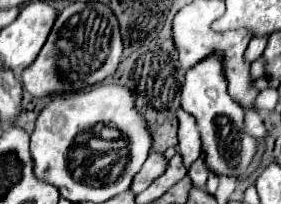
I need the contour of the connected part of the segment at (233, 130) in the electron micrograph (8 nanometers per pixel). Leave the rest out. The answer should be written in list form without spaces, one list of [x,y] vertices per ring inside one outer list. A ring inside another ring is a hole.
[[[211,55],[187,71],[181,91],[181,107],[191,113],[199,125],[203,161],[207,169],[215,175],[245,177],[257,153],[257,139],[245,131],[245,111],[239,109],[239,105],[227,93],[227,81],[219,55]]]

